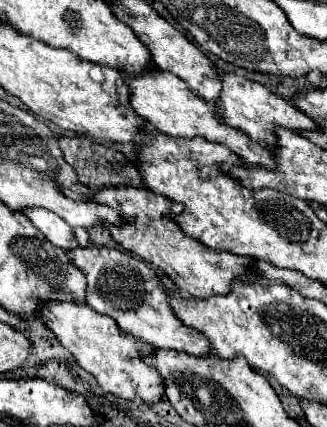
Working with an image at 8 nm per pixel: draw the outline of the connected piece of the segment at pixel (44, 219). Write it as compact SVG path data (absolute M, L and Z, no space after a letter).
M32 208L32 210L22 210L32 224L56 246L62 250L74 250L78 246L78 240L74 236L72 226L68 226L60 216L52 214L50 210L44 208Z

